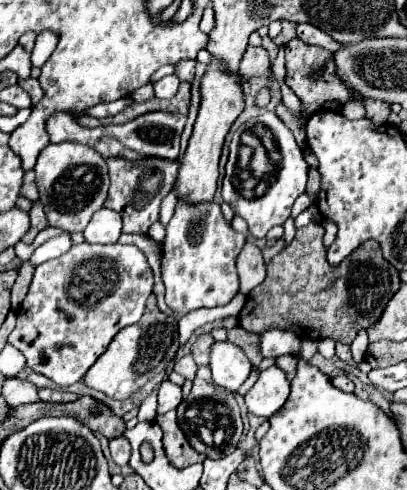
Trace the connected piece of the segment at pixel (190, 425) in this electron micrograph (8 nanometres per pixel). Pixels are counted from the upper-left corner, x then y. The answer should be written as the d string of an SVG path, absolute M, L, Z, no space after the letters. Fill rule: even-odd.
M198 367L196 379L192 383L192 391L178 405L178 425L184 431L188 443L196 453L202 453L212 459L220 459L228 453L232 453L242 437L242 419L240 419L240 409L234 399L234 395L220 385L216 385L210 377L210 367ZM218 435L218 439L214 439Z

